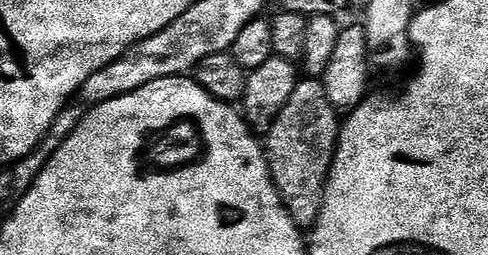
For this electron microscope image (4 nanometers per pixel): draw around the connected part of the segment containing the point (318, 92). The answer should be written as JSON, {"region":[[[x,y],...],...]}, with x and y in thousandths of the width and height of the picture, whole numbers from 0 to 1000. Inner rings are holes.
{"region":[[[623,310],[609,329],[602,373],[545,529],[541,573],[557,702],[592,835],[619,898],[641,894],[658,827],[672,678],[701,502],[693,459],[693,435],[674,404],[662,322]]]}

